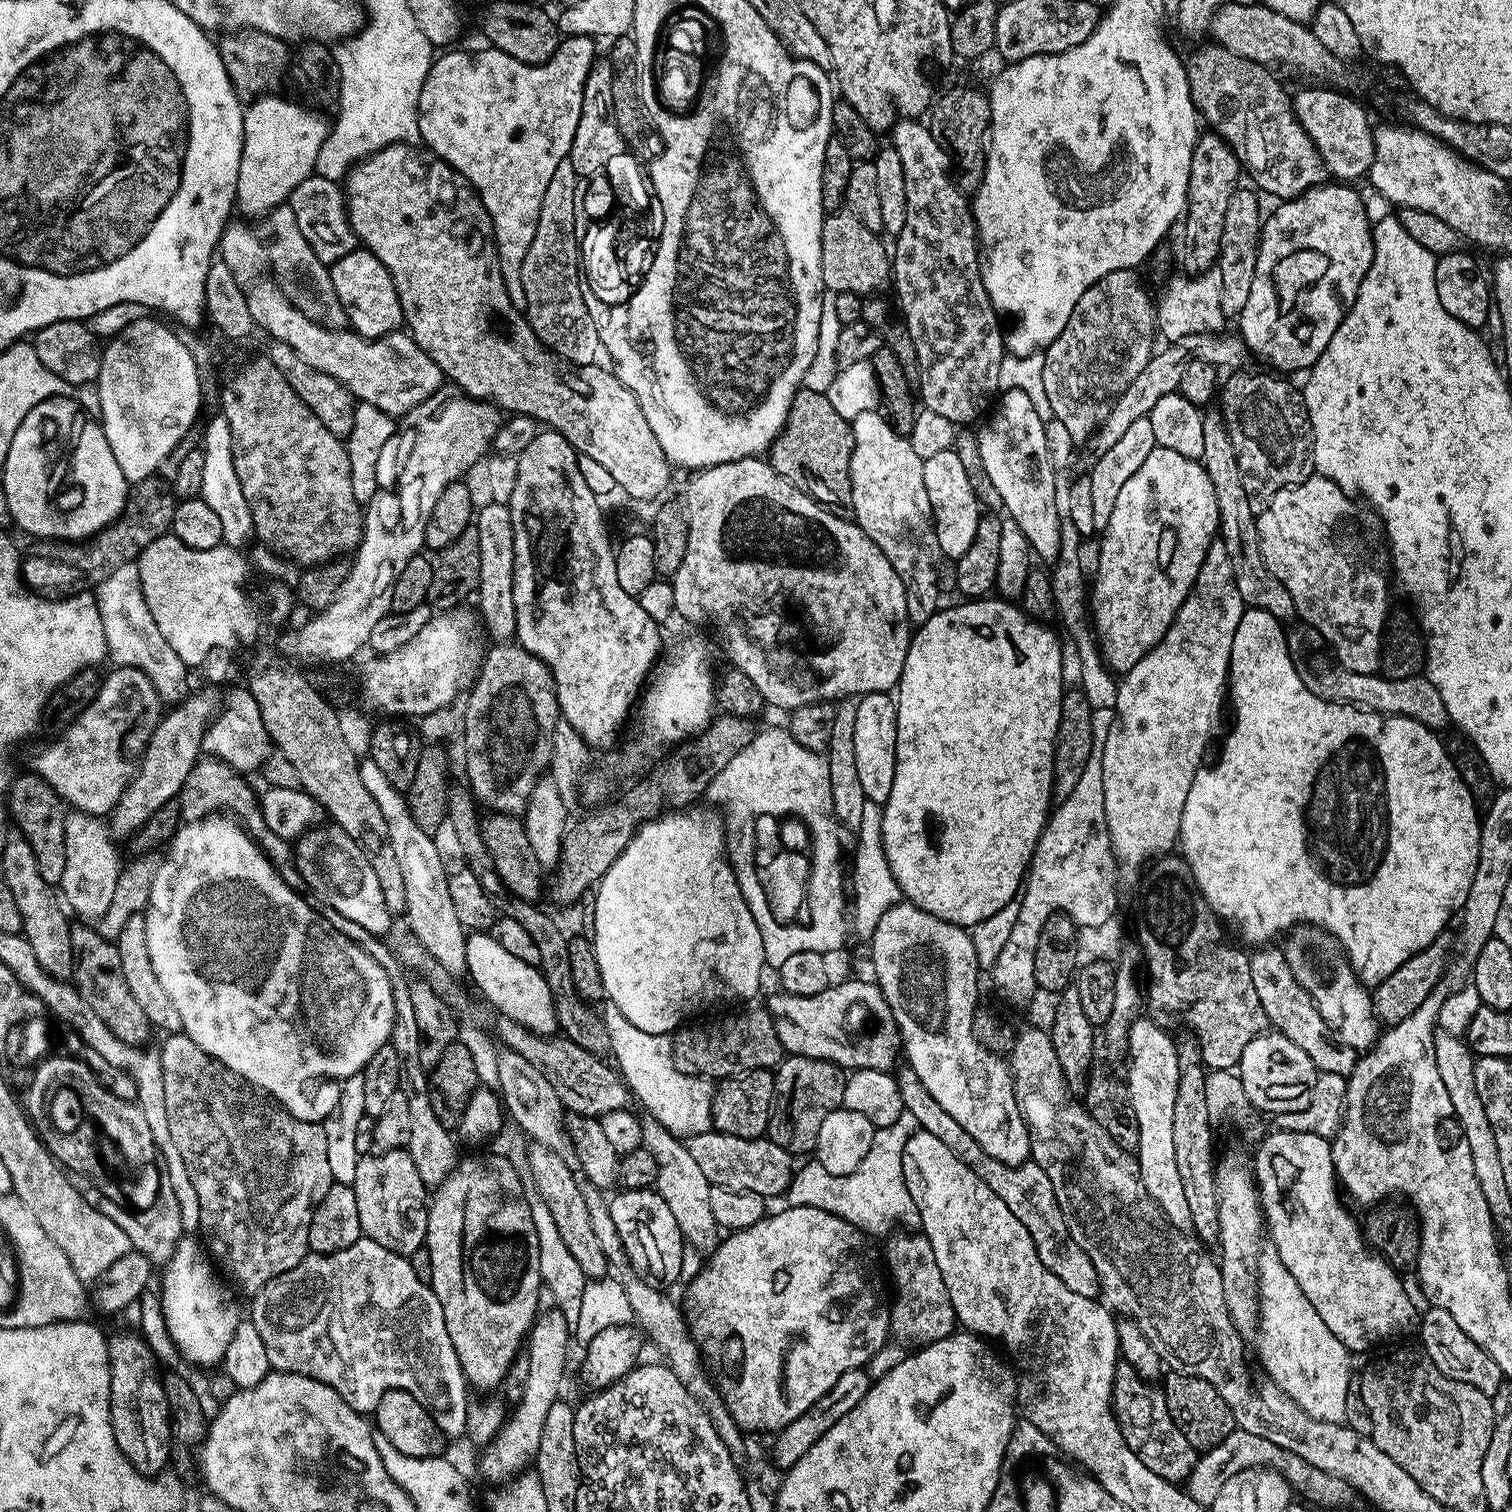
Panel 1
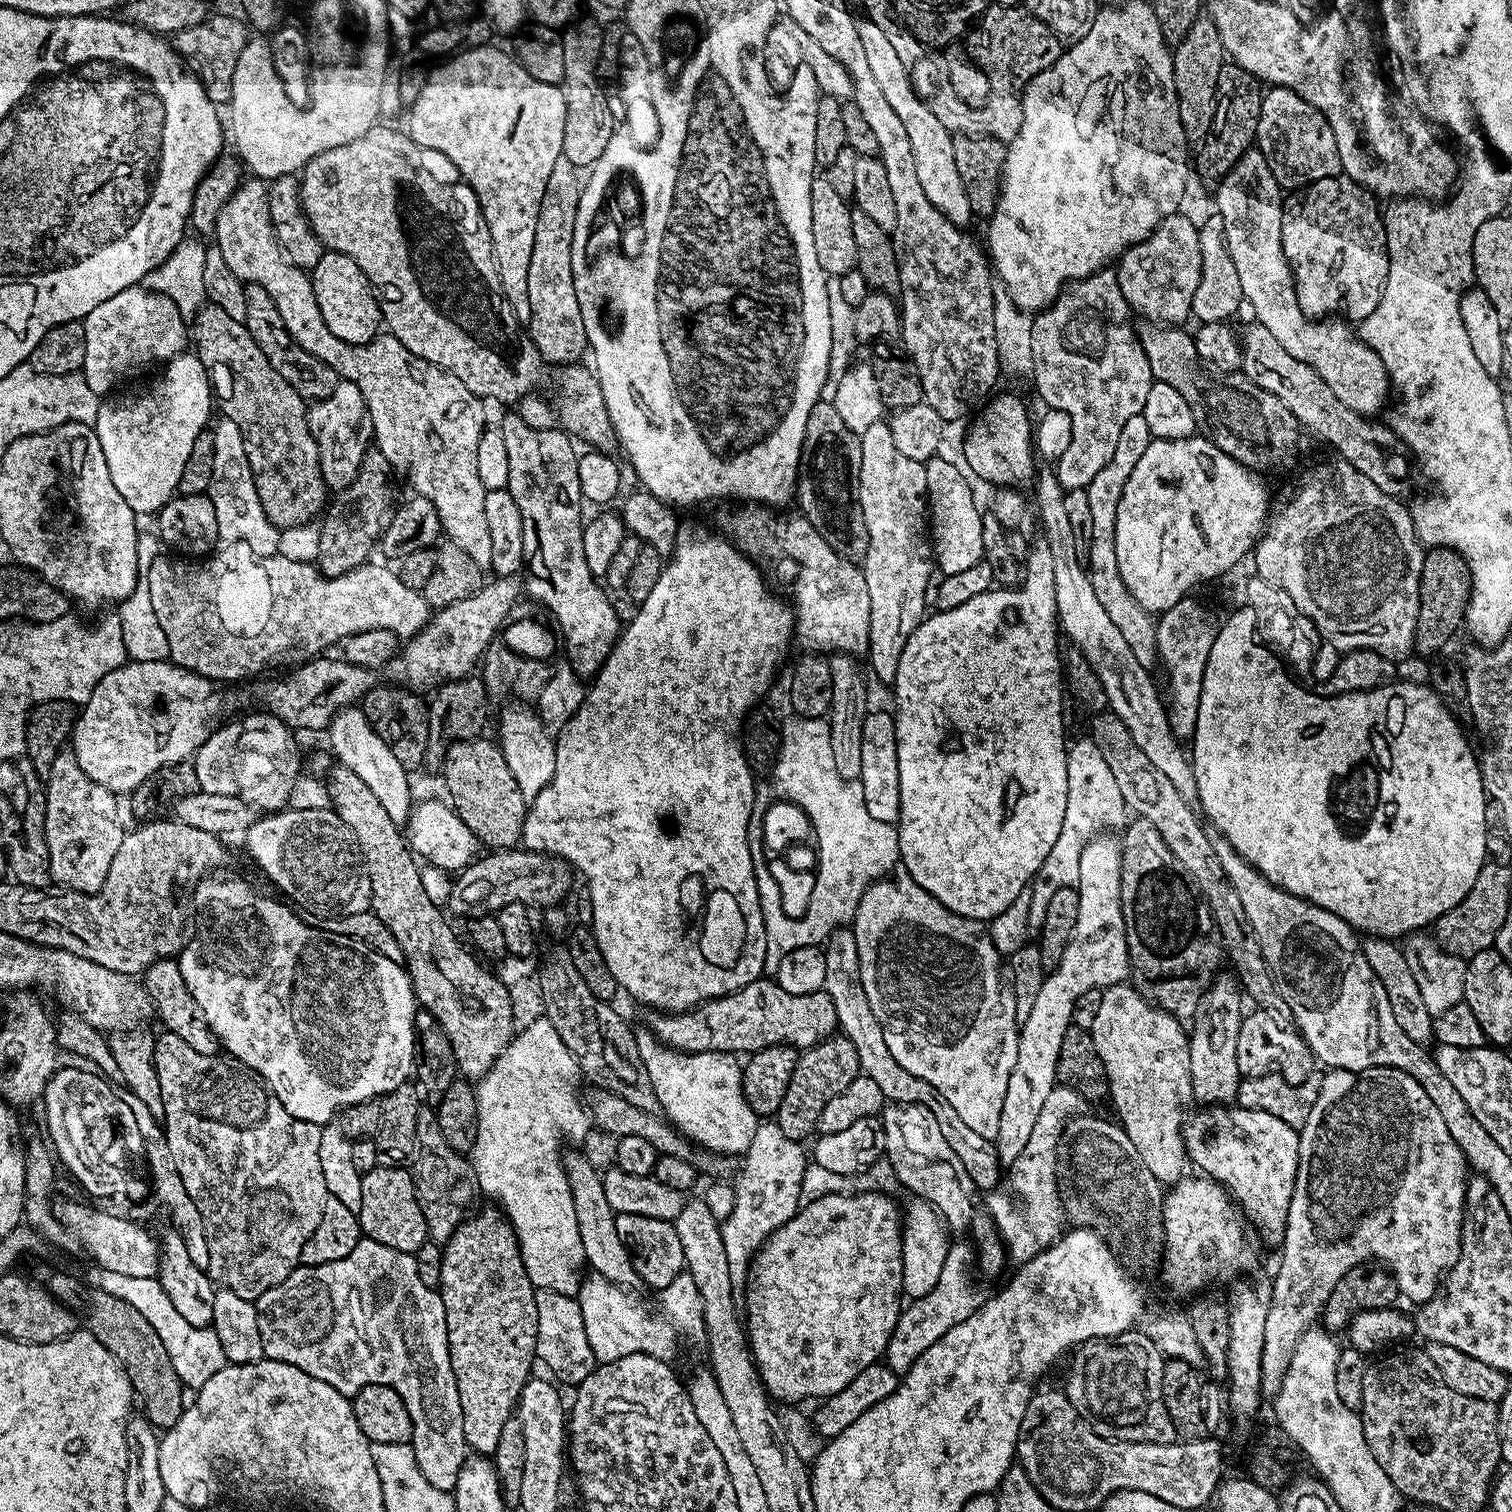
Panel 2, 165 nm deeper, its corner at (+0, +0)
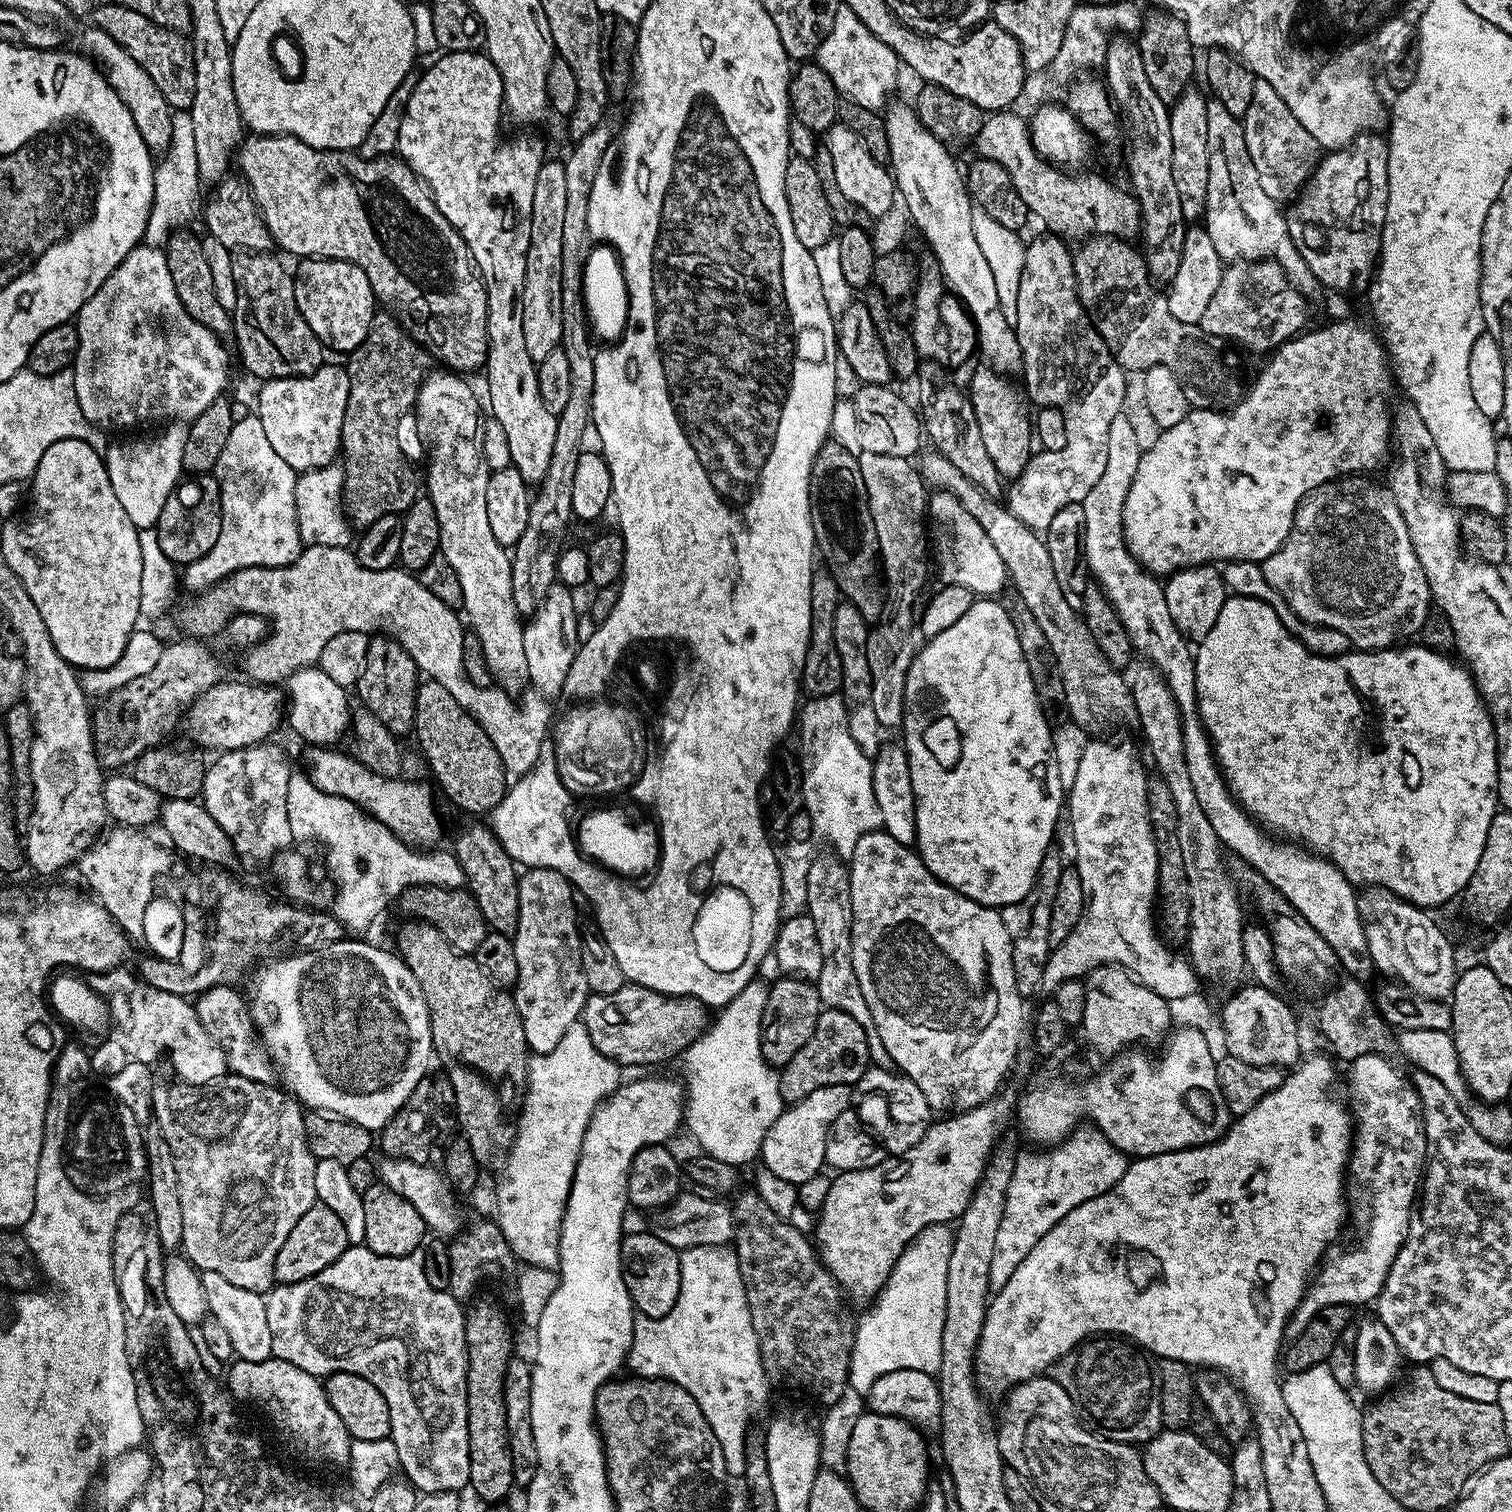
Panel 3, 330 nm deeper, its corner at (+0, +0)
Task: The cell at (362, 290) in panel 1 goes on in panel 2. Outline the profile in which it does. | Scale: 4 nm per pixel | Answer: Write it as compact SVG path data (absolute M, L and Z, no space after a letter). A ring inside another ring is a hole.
M325 251L318 266L310 269L310 275L318 310L322 310L326 326L330 326L330 334L338 334L338 338L351 344L370 343L382 328L380 301L358 262L341 252Z

